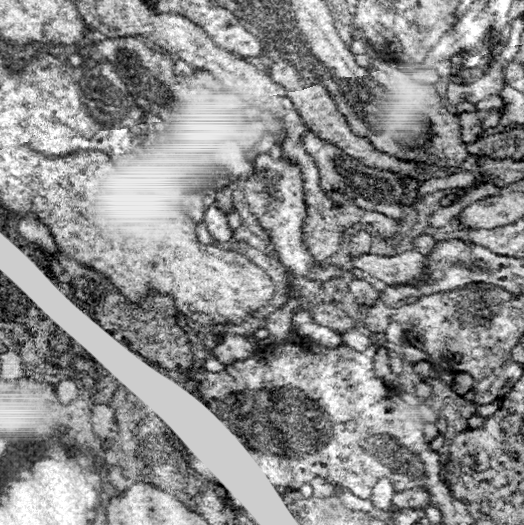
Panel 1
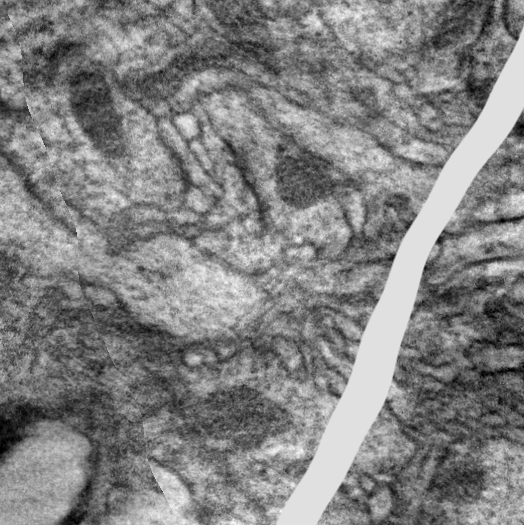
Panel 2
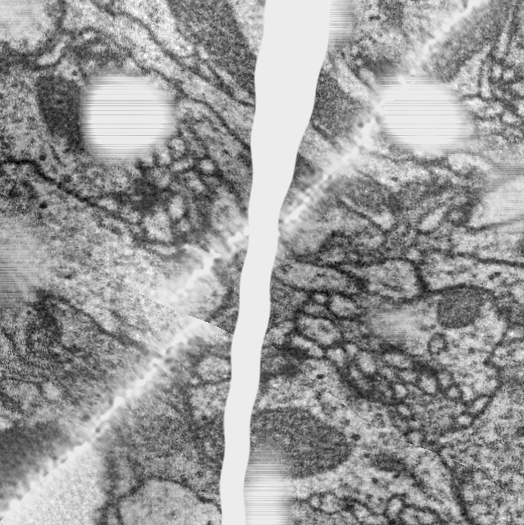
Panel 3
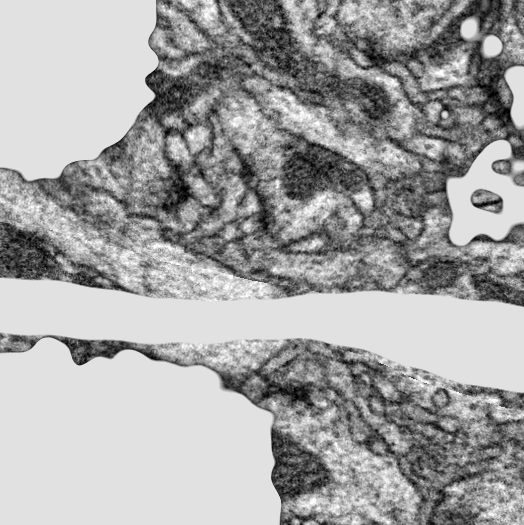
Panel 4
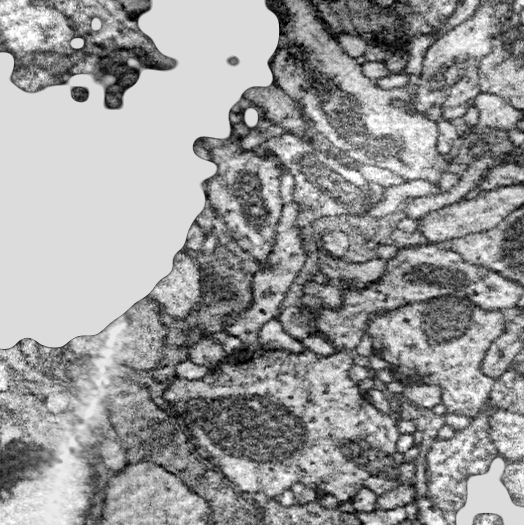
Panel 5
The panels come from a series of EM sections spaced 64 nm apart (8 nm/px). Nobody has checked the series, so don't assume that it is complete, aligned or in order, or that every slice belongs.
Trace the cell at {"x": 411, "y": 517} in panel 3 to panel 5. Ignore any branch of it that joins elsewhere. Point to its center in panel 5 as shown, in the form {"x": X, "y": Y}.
{"x": 397, "y": 498}

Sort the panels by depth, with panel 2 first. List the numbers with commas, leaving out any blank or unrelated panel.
2, 4, 3, 1, 5

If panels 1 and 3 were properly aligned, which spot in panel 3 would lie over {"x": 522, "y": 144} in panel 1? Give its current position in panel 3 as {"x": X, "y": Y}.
{"x": 504, "y": 146}

